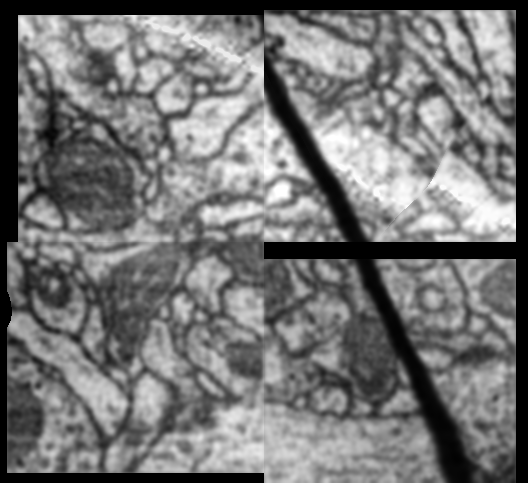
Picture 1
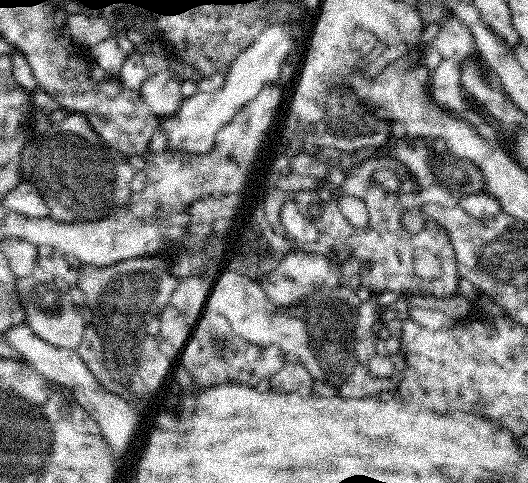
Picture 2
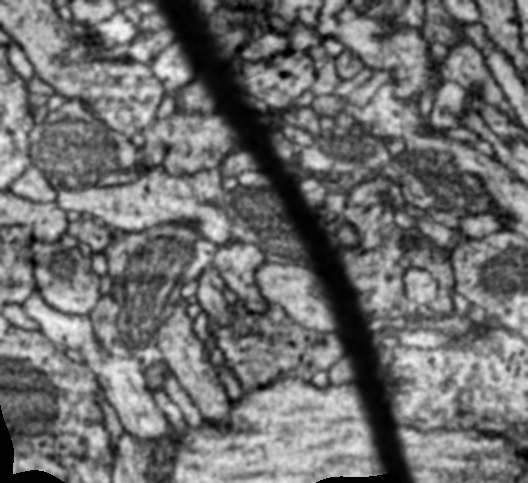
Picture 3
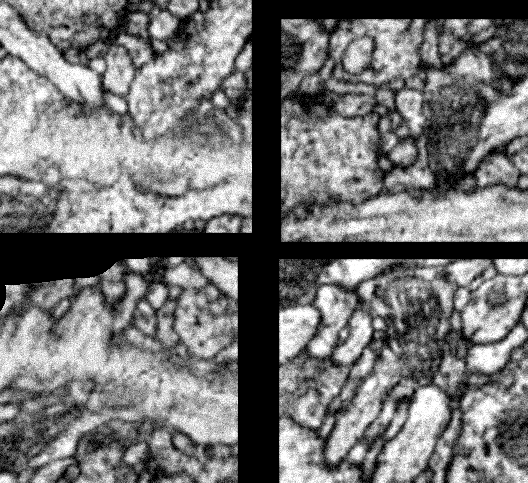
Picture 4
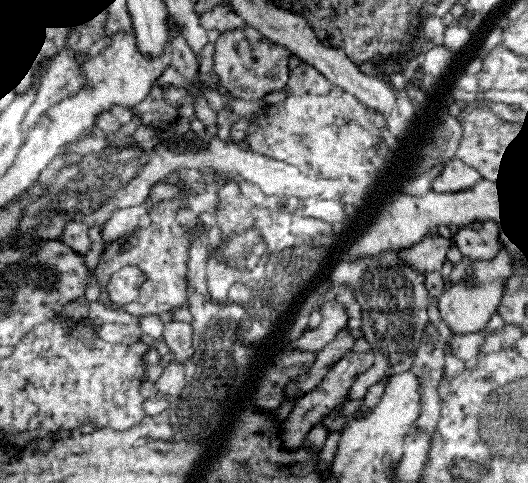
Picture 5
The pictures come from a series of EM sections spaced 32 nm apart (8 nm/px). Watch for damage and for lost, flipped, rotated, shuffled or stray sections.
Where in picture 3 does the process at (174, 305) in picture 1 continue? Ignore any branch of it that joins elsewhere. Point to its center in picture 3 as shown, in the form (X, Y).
(210, 292)

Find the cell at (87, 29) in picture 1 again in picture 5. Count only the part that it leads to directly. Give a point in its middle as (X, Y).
(455, 38)

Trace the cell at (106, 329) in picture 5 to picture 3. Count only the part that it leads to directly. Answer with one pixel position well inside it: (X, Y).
(428, 340)

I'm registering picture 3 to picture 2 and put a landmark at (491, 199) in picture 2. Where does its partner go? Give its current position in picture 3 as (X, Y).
(491, 216)

